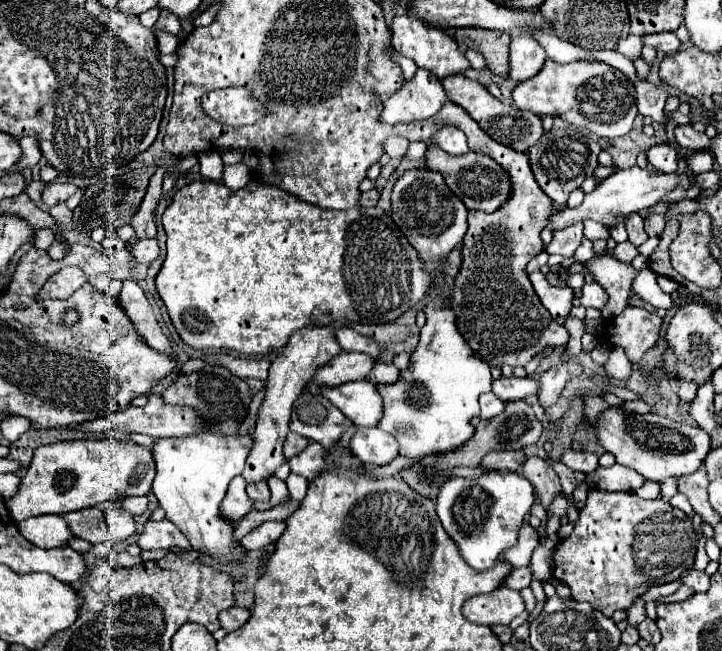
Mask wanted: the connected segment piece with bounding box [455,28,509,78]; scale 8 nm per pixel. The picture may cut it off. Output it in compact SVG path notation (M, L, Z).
M459 28L455 32L457 44L465 48L475 48L487 60L487 68L501 76L509 76L509 36L505 32L493 32L483 28Z

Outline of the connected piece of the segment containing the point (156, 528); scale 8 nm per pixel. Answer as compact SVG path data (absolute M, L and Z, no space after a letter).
M163 518L159 522L149 520L145 524L145 532L139 536L137 544L141 546L141 550L159 550L159 548L173 550L173 548L185 548L185 536L167 518Z

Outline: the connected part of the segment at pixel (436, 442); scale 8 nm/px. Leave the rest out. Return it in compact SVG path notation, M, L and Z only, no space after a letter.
M449 298L441 302L427 302L425 308L427 322L421 328L419 344L409 358L407 370L399 372L399 380L393 384L377 384L377 392L383 398L383 418L379 420L379 428L389 432L399 442L399 454L407 458L419 458L425 454L447 452L463 442L467 442L475 428L471 426L471 418L479 414L479 396L491 390L491 372L489 366L469 350L469 344L457 334L457 326L453 322L455 314L449 310Z

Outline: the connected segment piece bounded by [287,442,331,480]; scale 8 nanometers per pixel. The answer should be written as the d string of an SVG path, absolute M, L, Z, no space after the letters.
M311 442L299 456L293 456L287 460L287 464L291 466L291 472L311 480L315 478L321 470L329 468L331 464L325 460L327 450L323 446L317 446L315 442Z

